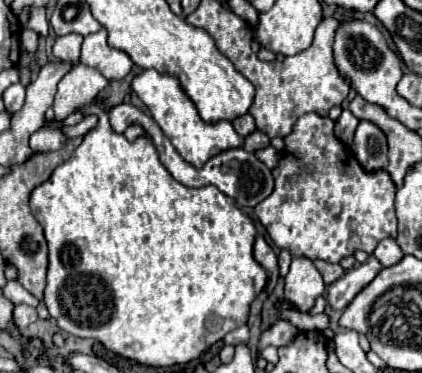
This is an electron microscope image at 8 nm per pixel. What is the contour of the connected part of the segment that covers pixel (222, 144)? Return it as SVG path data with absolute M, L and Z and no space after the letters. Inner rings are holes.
M144 69L142 73L138 73L132 79L130 89L150 109L150 115L154 117L154 121L158 123L162 133L170 139L170 143L180 153L180 157L186 163L194 165L196 169L200 169L210 157L214 157L214 155L218 155L218 153L222 153L226 149L244 145L244 139L238 137L238 133L234 131L230 121L220 121L220 123L214 123L214 125L204 123L202 117L198 115L194 103L182 91L180 81L176 77L172 77L172 75L162 75L156 69Z

